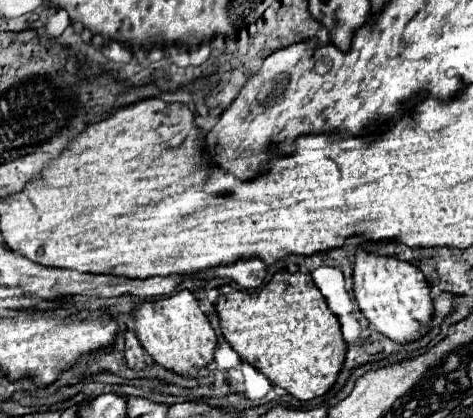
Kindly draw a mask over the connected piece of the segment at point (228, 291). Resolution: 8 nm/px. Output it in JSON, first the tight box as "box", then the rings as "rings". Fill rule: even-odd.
{"box":[215,270,347,402],"rings":[[[283,270],[277,272],[265,288],[255,292],[221,286],[219,302],[215,304],[215,308],[221,320],[223,336],[231,344],[231,348],[241,356],[241,360],[249,362],[265,378],[269,378],[275,386],[287,390],[291,396],[307,402],[327,394],[337,382],[337,376],[345,362],[347,346],[341,336],[341,326],[337,322],[337,316],[327,308],[323,294],[317,290],[309,274],[303,272],[291,274]]]}

